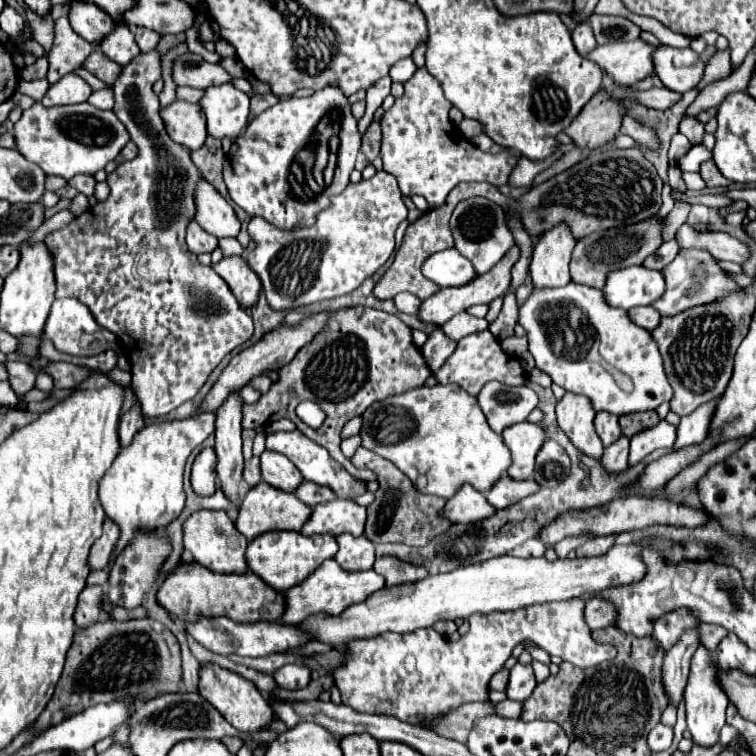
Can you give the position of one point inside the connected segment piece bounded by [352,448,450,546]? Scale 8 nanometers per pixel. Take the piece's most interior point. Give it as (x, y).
(399, 513)

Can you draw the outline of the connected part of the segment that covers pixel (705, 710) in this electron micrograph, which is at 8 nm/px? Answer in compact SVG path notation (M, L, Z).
M702 646L696 650L696 654L692 658L692 670L690 670L688 686L684 690L684 702L686 702L686 722L688 722L688 730L692 734L692 742L698 746L704 746L704 748L714 746L720 738L722 726L726 724L724 714L726 714L728 698L722 692L718 678L716 678L716 660Z

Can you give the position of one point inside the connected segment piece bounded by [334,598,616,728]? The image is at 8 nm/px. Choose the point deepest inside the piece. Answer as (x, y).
(419, 677)

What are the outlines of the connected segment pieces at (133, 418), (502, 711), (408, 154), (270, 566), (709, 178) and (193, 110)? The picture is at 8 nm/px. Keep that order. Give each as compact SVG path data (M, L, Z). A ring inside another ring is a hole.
M134 406L122 420L120 420L120 426L118 426L118 440L120 440L120 446L128 446L134 438L134 434L144 426L144 420L142 420L142 414L140 414L140 406Z
M504 700L504 702L496 704L496 714L506 716L506 718L518 718L522 714L522 702Z
M418 68L404 84L404 96L384 114L382 126L382 162L384 172L398 180L402 194L422 194L430 208L442 206L448 192L460 182L488 182L492 186L508 184L508 178L518 164L518 156L510 150L498 154L484 154L460 134L448 118L452 104L440 94L440 84Z
M272 530L268 534L260 534L254 542L248 544L246 550L246 562L248 570L252 570L256 576L260 576L268 586L274 590L288 590L290 586L296 586L312 570L316 570L324 560L334 558L338 552L338 544L330 534L324 536L302 536L298 532L282 532L282 530Z
M704 162L704 166L700 166L700 174L708 188L726 188L732 184L732 182L728 182L728 178L724 178L720 174L720 170L714 162Z
M176 100L164 106L160 110L160 116L174 142L186 146L188 150L198 150L204 144L208 136L206 118L198 104Z

